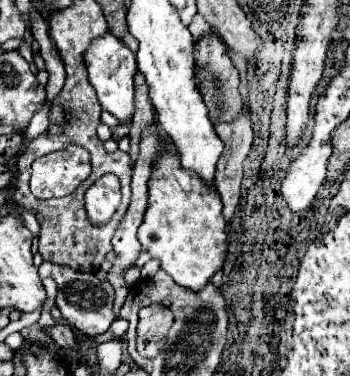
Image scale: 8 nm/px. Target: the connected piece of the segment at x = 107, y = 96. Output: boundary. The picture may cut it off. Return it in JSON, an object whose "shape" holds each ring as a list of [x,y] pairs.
{"shape":[[[107,33],[101,35],[99,39],[93,39],[87,51],[83,53],[85,57],[85,67],[89,73],[89,83],[97,91],[97,97],[101,101],[101,107],[113,113],[121,123],[131,123],[129,117],[135,111],[135,91],[133,91],[133,77],[137,73],[137,63],[135,63],[135,53],[123,45],[121,39],[115,35]]]}

